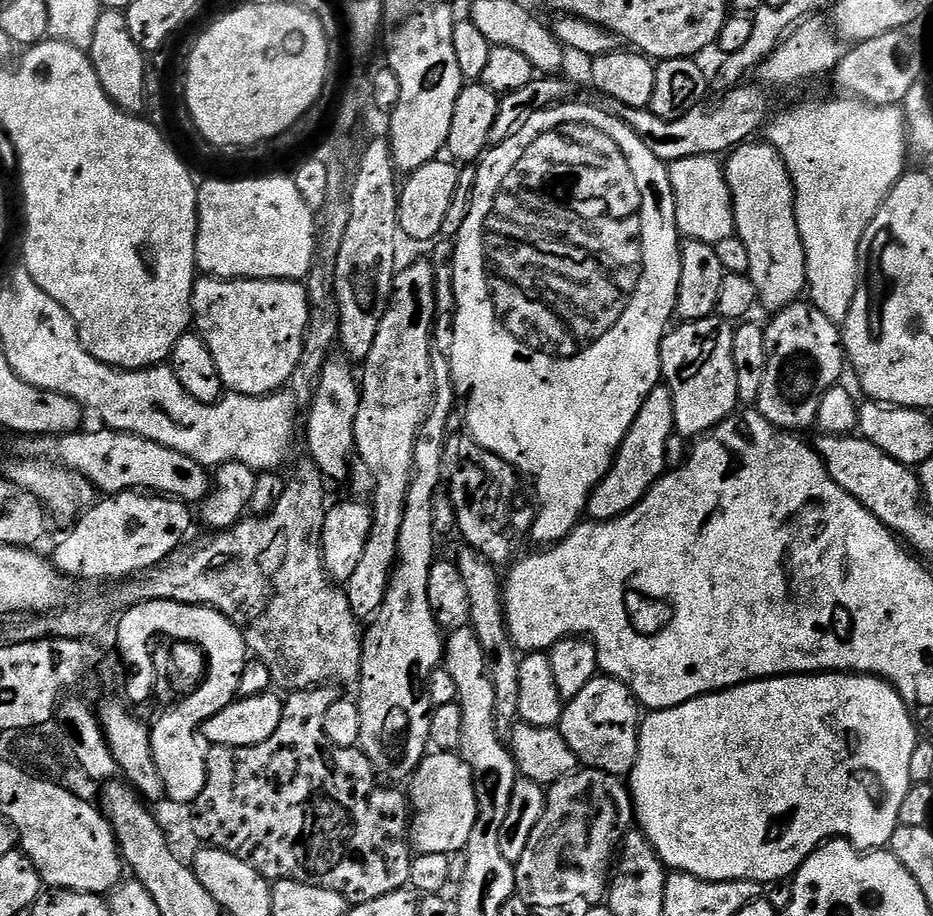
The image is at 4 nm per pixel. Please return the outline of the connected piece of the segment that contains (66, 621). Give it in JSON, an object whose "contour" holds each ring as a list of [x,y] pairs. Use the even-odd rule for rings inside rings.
{"contour":[[[311,462],[298,465],[296,468],[296,476],[300,480],[289,479],[287,483],[285,483],[282,498],[274,506],[274,510],[269,512],[267,516],[244,518],[233,528],[217,531],[215,535],[213,535],[216,537],[214,537],[205,548],[199,548],[198,545],[191,544],[191,542],[185,543],[183,546],[175,548],[163,562],[148,569],[147,572],[143,573],[141,578],[132,578],[127,582],[121,583],[118,587],[111,587],[114,589],[106,596],[94,596],[82,604],[74,605],[75,603],[73,603],[71,606],[65,606],[55,612],[32,614],[27,618],[17,619],[20,621],[12,628],[11,643],[25,644],[26,642],[34,642],[35,640],[86,640],[92,642],[95,641],[95,636],[102,635],[108,627],[109,631],[109,629],[113,627],[117,617],[127,611],[128,608],[138,606],[139,603],[150,602],[151,600],[170,599],[174,602],[204,604],[206,607],[212,607],[214,610],[220,611],[222,615],[225,615],[226,618],[242,632],[242,637],[245,638],[245,644],[248,647],[249,653],[251,653],[261,665],[267,666],[267,664],[269,664],[270,667],[276,668],[272,672],[272,680],[277,684],[277,686],[275,685],[277,689],[285,688],[285,693],[291,694],[301,692],[307,688],[318,688],[322,684],[333,684],[336,686],[345,686],[344,684],[355,685],[360,679],[362,650],[364,649],[364,632],[362,631],[361,620],[354,614],[354,610],[350,610],[350,602],[346,598],[343,587],[333,583],[328,573],[324,571],[322,530],[324,529],[324,513],[326,511],[326,503],[324,504],[324,484],[326,485],[326,477],[324,473]]]}

